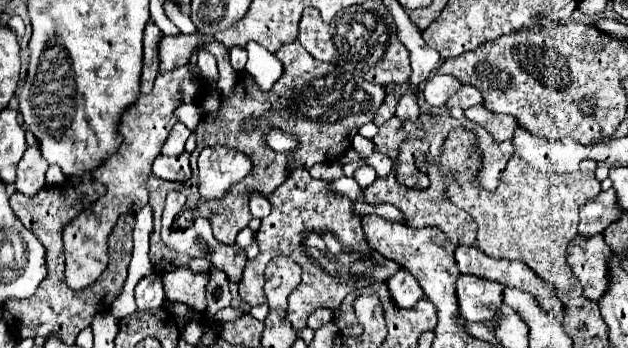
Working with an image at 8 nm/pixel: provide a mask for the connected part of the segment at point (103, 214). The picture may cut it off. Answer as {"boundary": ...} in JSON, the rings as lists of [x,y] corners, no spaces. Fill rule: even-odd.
{"boundary":[[[188,66],[166,72],[166,74],[158,74],[156,82],[154,82],[154,90],[146,96],[140,96],[136,100],[136,104],[132,104],[120,118],[118,124],[118,132],[122,136],[122,144],[120,148],[106,156],[106,160],[94,168],[90,172],[90,176],[104,184],[108,188],[108,192],[82,210],[72,224],[68,224],[68,228],[64,228],[62,232],[62,240],[64,240],[64,252],[66,252],[66,284],[74,290],[82,290],[86,286],[90,286],[92,282],[98,280],[98,276],[104,272],[106,264],[108,264],[108,234],[112,230],[112,226],[116,224],[120,214],[136,214],[140,208],[144,208],[148,204],[148,190],[144,186],[144,180],[150,176],[152,170],[152,162],[154,158],[160,154],[172,126],[176,124],[176,116],[172,114],[174,108],[178,104],[186,102],[198,102],[200,92],[204,90],[206,80],[200,76],[200,70],[196,68],[194,78],[188,70]]]}

